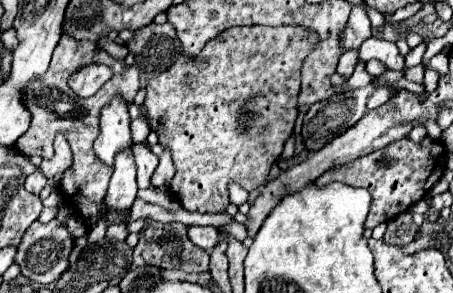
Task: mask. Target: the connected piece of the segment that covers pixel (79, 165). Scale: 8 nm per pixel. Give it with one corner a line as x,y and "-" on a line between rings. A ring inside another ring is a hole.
62,36
54,54
52,54
52,62
48,72
44,72
44,76
36,78
26,92
26,108
32,114
32,124
28,128
28,132
18,138
16,148
20,152
24,152
27,156
36,156
40,154
44,160
52,158
52,138
56,134
64,134
70,150
72,150
72,166
64,173
60,182
59,190
64,194
66,199
71,199
76,194
76,202
70,204
80,204
80,196
84,200
88,200
90,204
94,204
96,214
90,218
82,218
84,224
88,228
92,228
100,218
100,204
106,196
106,188
112,176
112,168
108,168
106,164
100,164
98,156
92,152
92,142
96,140
98,132
100,132
100,110
116,96
122,96
126,102
134,102
136,92
140,90
138,84
138,68
124,68
124,64
120,60
114,60
108,52
100,50
96,52
96,44
76,44
76,40
68,40
68,36
-
86,64
106,64
112,68
112,78
90,98
78,98
70,88
68,88
68,78
72,76
74,70
86,66

